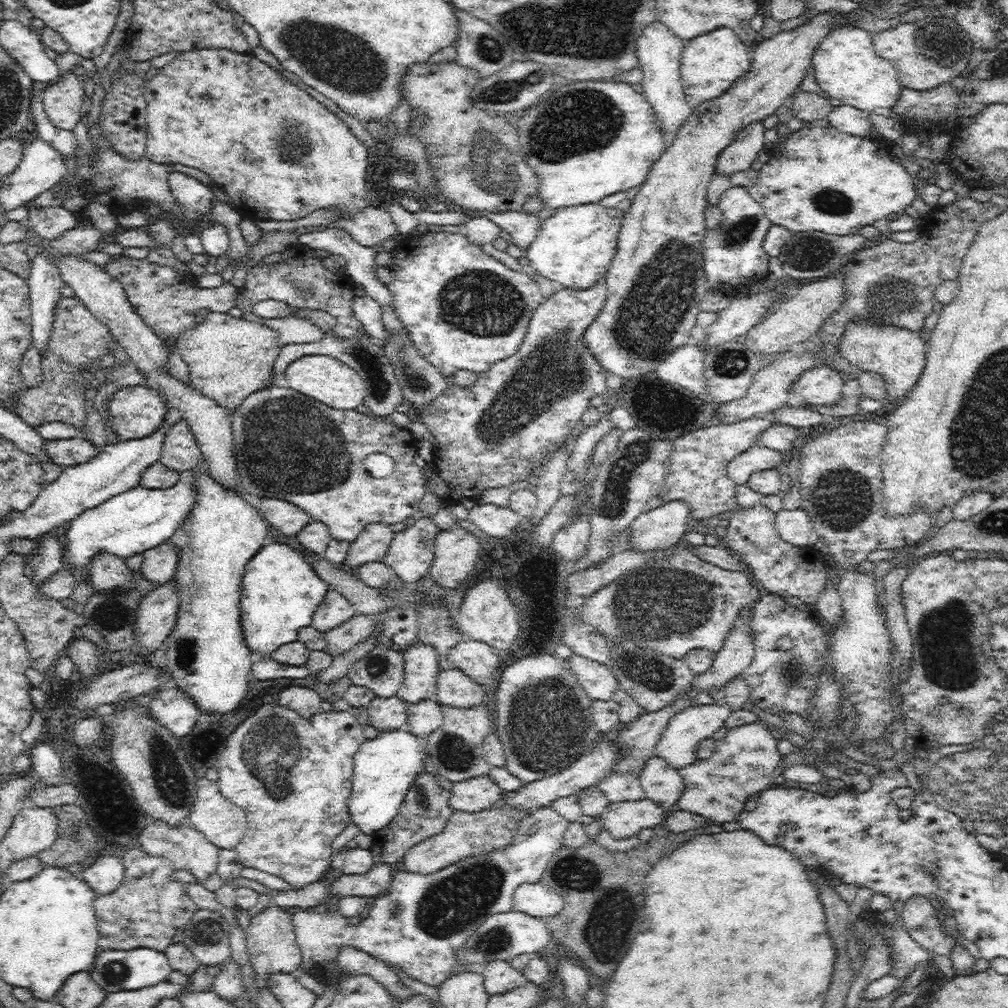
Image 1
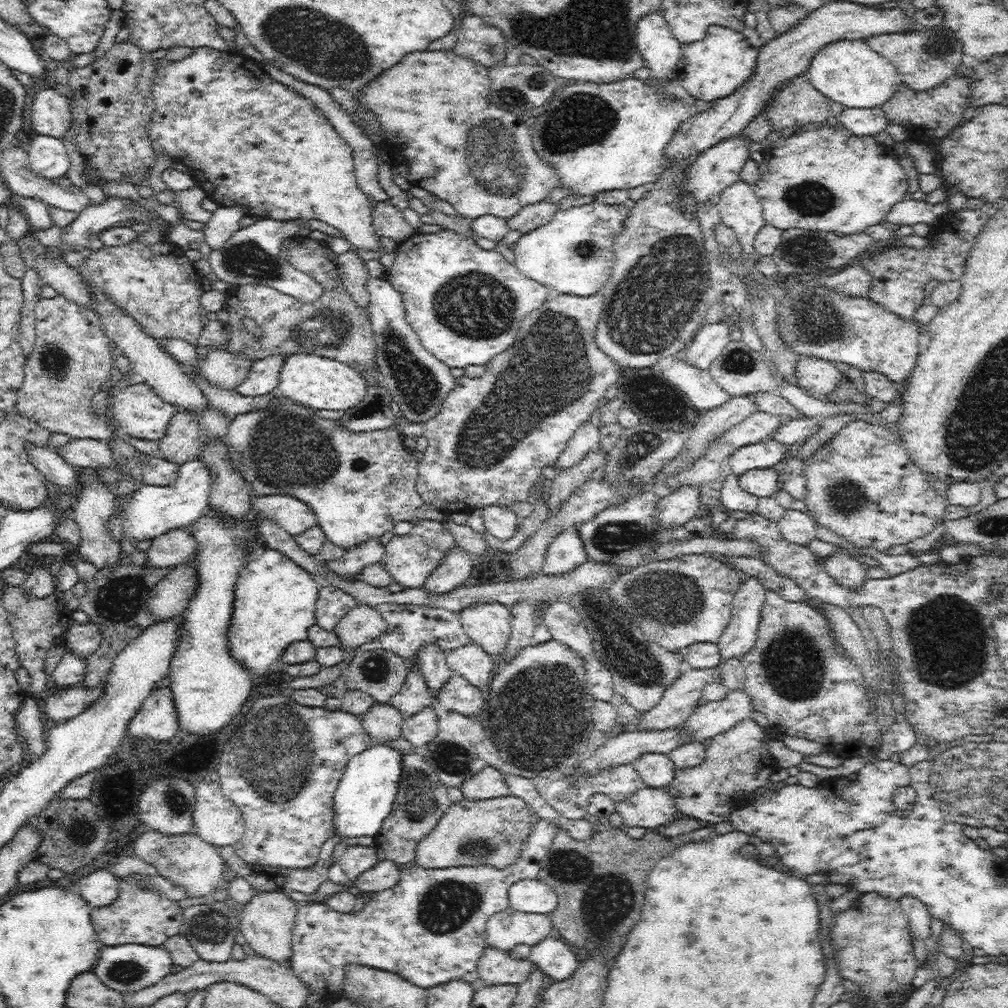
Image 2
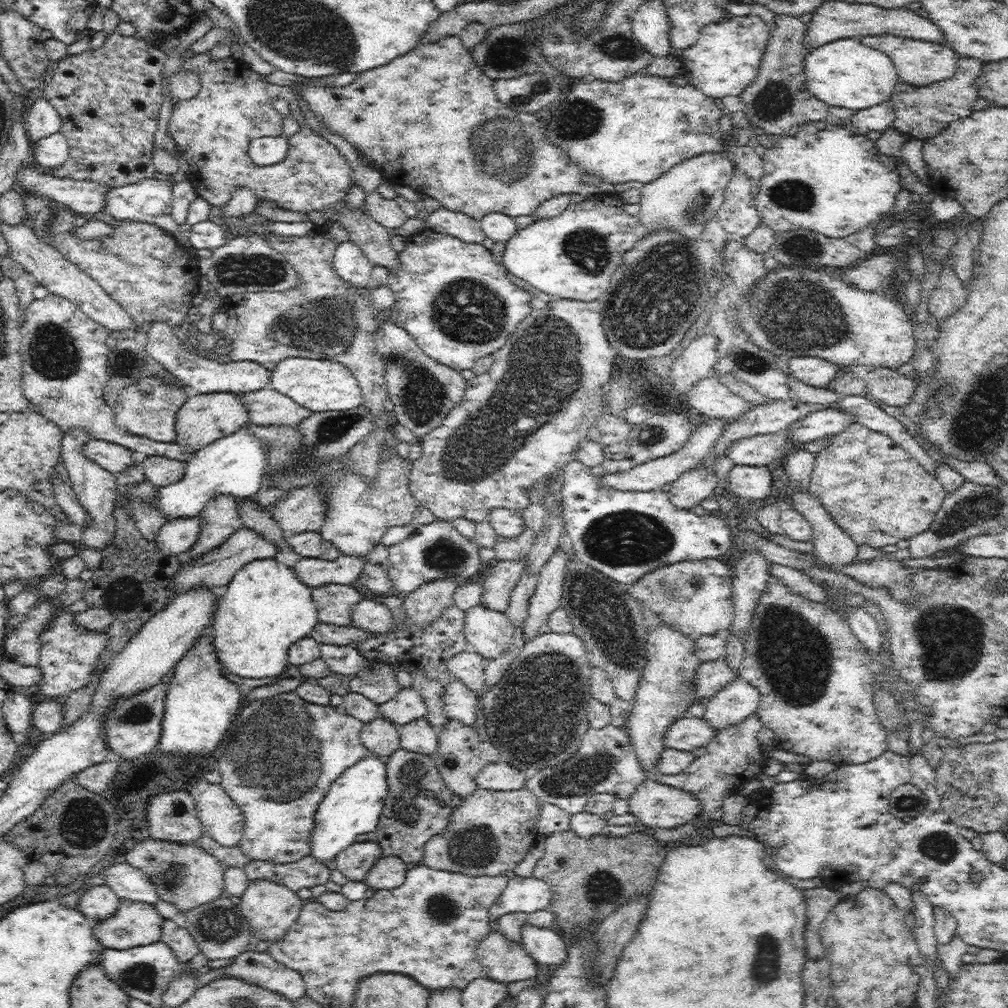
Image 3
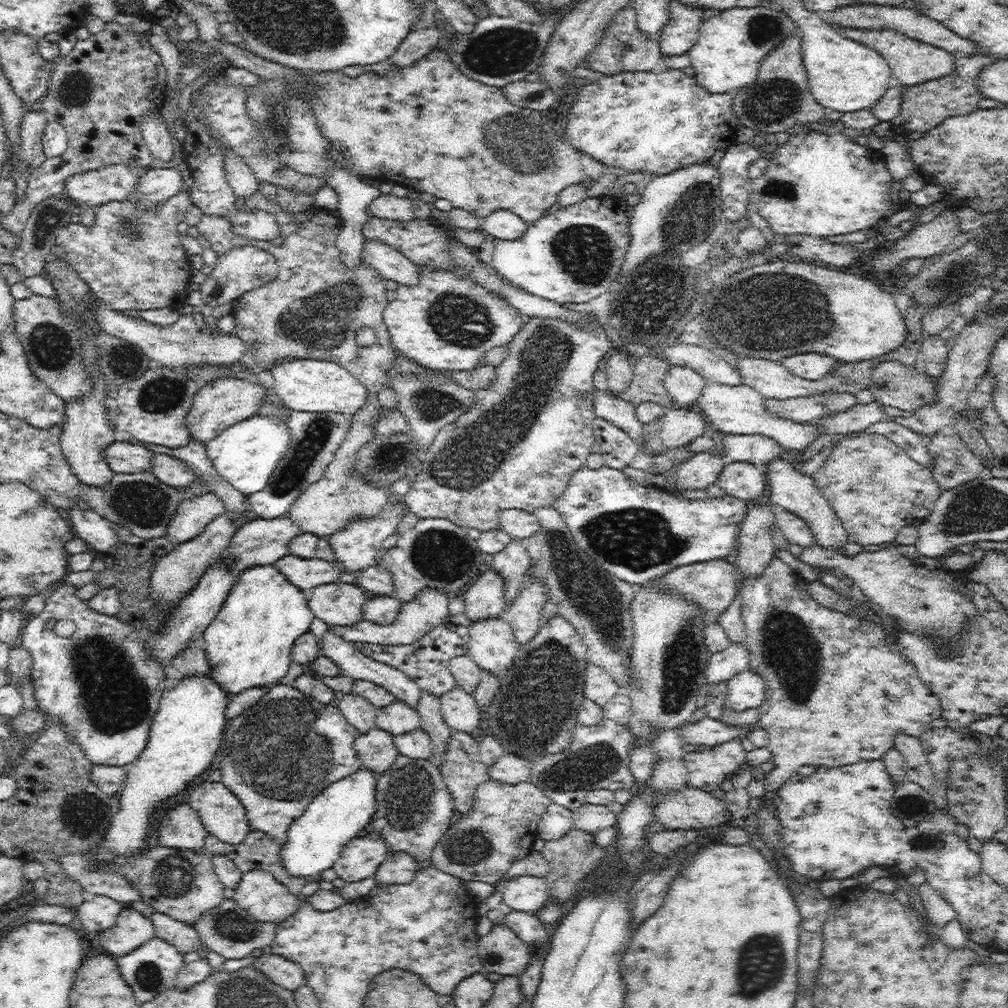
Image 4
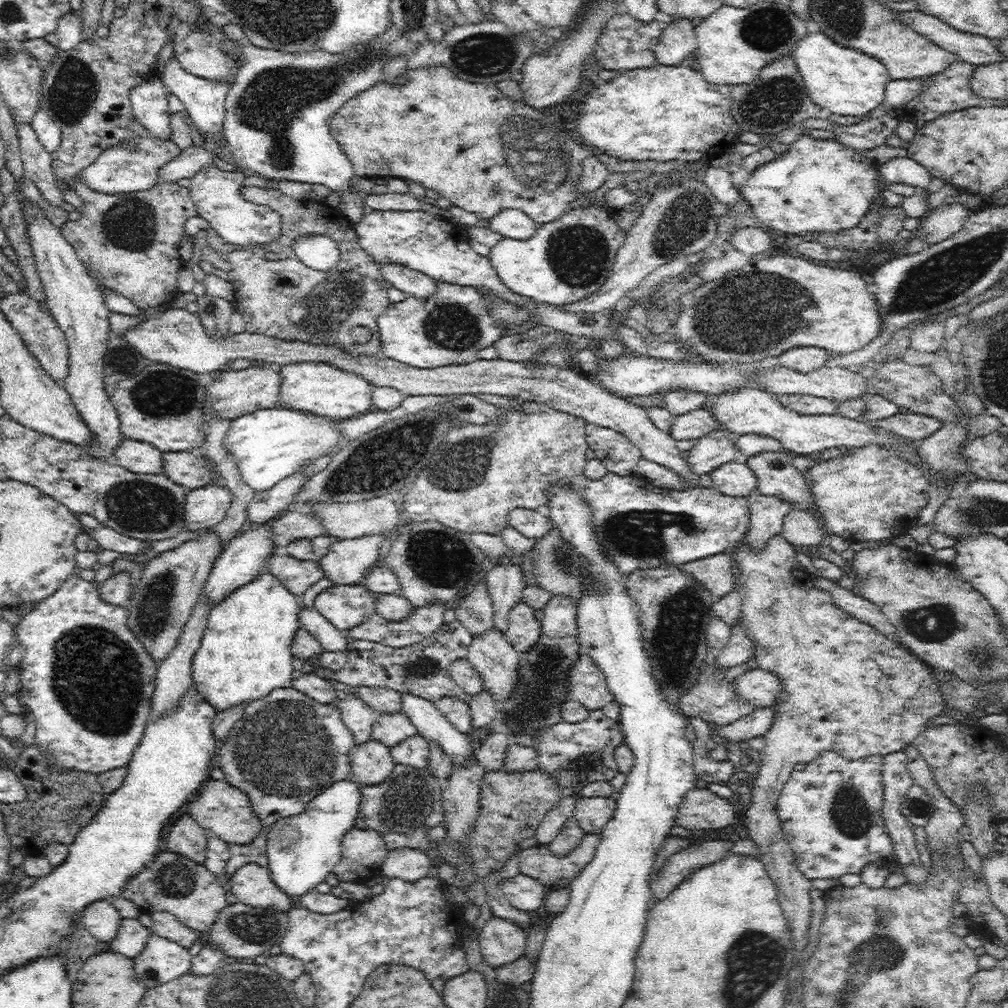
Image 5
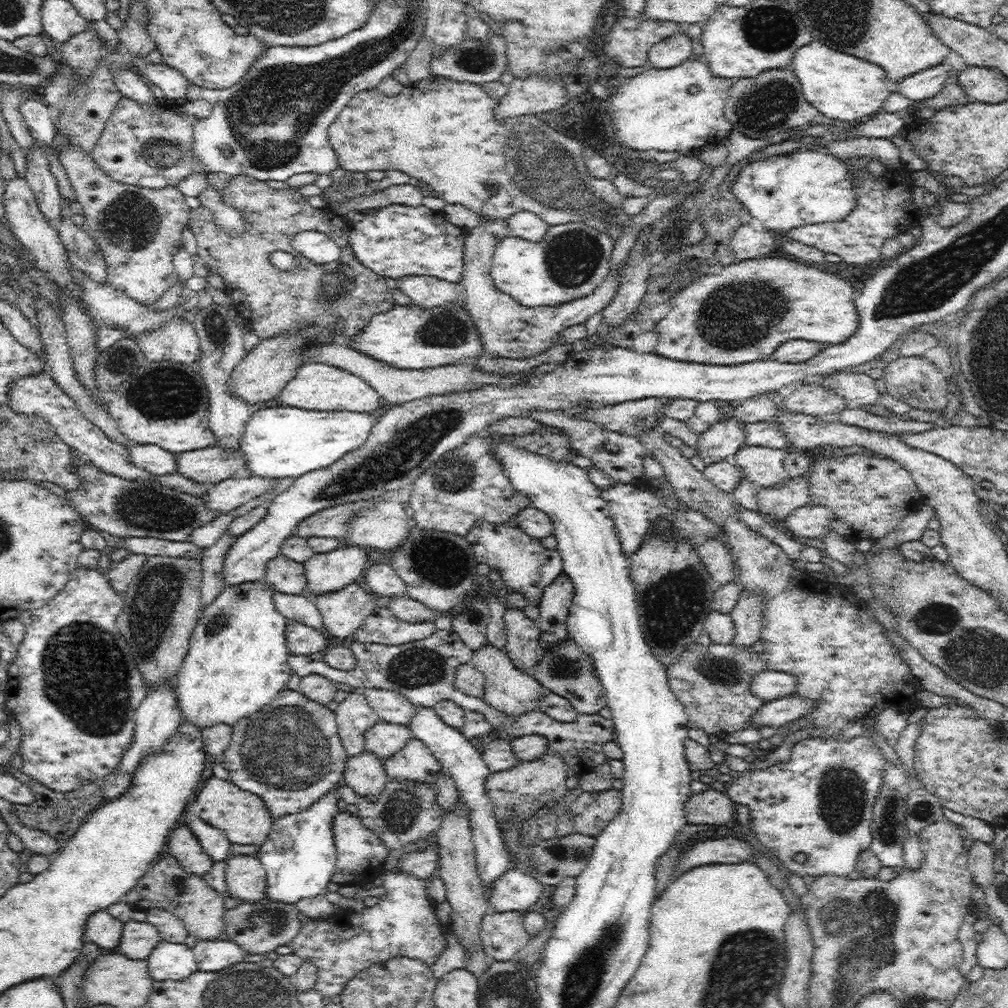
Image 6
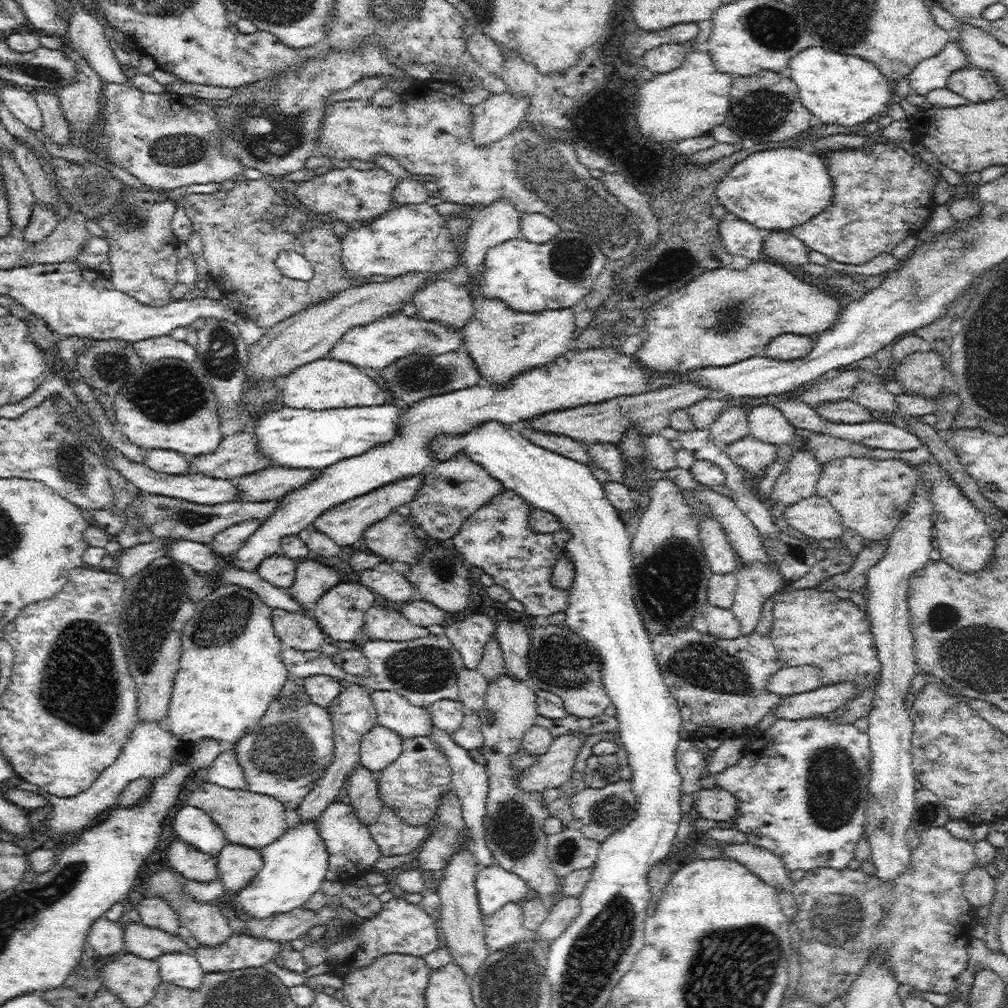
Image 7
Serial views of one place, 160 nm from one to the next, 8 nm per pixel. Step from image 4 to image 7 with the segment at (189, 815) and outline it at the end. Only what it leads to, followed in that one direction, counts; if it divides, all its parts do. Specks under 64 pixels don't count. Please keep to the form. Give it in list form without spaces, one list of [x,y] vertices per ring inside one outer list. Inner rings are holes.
[[[175,839],[168,848],[168,862],[188,881],[212,882],[218,876],[217,857]]]

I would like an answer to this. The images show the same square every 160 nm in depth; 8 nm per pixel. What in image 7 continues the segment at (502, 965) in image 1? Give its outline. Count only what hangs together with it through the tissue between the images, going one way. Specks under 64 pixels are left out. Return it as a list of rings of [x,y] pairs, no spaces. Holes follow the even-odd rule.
[[[519,903],[504,904],[500,910],[483,917],[485,943],[490,951],[502,950],[529,937],[523,925],[523,910]]]

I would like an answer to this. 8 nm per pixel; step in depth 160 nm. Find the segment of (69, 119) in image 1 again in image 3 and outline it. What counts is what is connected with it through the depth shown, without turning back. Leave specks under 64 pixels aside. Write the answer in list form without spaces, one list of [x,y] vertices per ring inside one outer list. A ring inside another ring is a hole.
[[[44,96],[36,98],[24,120],[29,139],[34,143],[61,131],[62,119]]]

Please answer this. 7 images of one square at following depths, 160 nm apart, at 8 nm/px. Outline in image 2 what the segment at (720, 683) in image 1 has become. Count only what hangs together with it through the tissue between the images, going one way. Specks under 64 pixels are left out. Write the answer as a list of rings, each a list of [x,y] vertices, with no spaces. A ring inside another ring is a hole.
[[[742,576],[733,598],[730,622],[717,642],[721,662],[742,658],[752,650],[757,639],[766,588],[755,576]]]

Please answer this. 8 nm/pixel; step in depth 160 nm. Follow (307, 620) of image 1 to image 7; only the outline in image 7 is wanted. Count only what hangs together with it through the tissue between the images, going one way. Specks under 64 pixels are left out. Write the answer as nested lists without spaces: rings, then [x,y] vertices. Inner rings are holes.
[[[236,584],[221,585],[197,602],[195,613],[181,634],[180,668],[174,678],[167,711],[170,731],[180,743],[195,745],[200,740],[210,739],[229,747],[256,730],[256,724],[278,698],[288,676],[281,657],[282,642],[272,627],[272,610],[256,591]]]

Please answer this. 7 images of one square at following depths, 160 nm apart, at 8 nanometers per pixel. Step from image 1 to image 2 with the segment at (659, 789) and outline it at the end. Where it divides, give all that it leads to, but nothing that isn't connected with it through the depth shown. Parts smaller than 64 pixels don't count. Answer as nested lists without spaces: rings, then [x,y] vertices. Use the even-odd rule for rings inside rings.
[[[646,752],[640,757],[633,764],[645,786],[666,789],[674,781],[675,765],[667,754]]]

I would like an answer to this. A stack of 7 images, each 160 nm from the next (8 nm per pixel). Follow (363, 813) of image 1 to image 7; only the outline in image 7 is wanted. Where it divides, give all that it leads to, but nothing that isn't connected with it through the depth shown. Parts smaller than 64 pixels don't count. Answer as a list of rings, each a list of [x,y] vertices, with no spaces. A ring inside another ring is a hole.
[[[304,821],[289,828],[279,840],[262,848],[261,857],[263,866],[260,872],[246,888],[234,892],[231,899],[236,912],[244,911],[244,915],[256,919],[302,907],[314,892],[320,890],[328,870],[328,852],[318,833],[316,821]]]

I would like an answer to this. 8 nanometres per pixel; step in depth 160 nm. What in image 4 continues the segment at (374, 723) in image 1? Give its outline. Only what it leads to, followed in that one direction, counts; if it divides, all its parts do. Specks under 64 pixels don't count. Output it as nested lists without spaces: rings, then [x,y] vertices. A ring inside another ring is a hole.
[[[376,727],[366,734],[361,734],[354,742],[353,748],[363,768],[372,770],[376,776],[388,772],[399,755],[393,735]]]

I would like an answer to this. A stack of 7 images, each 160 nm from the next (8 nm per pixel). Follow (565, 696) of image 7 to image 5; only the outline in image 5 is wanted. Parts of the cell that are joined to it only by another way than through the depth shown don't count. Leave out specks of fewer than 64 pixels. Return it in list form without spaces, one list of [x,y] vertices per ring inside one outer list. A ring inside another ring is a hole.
[[[586,652],[579,655],[568,674],[568,698],[578,700],[589,712],[604,708],[614,699],[608,689],[604,671]]]

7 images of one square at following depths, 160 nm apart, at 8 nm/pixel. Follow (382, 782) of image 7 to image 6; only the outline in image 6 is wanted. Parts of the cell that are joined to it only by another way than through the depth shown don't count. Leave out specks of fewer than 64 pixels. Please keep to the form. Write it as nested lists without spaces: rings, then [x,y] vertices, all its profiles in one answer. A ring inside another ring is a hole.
[[[411,739],[392,758],[383,762],[387,780],[410,780],[421,784],[434,785],[441,773],[441,765],[433,752],[420,740]]]

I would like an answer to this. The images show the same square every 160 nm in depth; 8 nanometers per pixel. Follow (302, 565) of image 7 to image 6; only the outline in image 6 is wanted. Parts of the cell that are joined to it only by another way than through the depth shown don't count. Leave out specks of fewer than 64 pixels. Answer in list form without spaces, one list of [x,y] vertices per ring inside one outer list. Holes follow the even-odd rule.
[[[342,545],[327,553],[314,553],[303,563],[306,587],[323,595],[356,582],[370,562],[362,547]]]

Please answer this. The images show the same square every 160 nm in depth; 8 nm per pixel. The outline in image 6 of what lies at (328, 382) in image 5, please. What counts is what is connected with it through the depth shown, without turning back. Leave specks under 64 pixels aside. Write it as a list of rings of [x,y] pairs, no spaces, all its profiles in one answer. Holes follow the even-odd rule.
[[[304,363],[279,395],[281,402],[308,410],[372,412],[380,406],[381,396],[360,376],[333,365]]]

